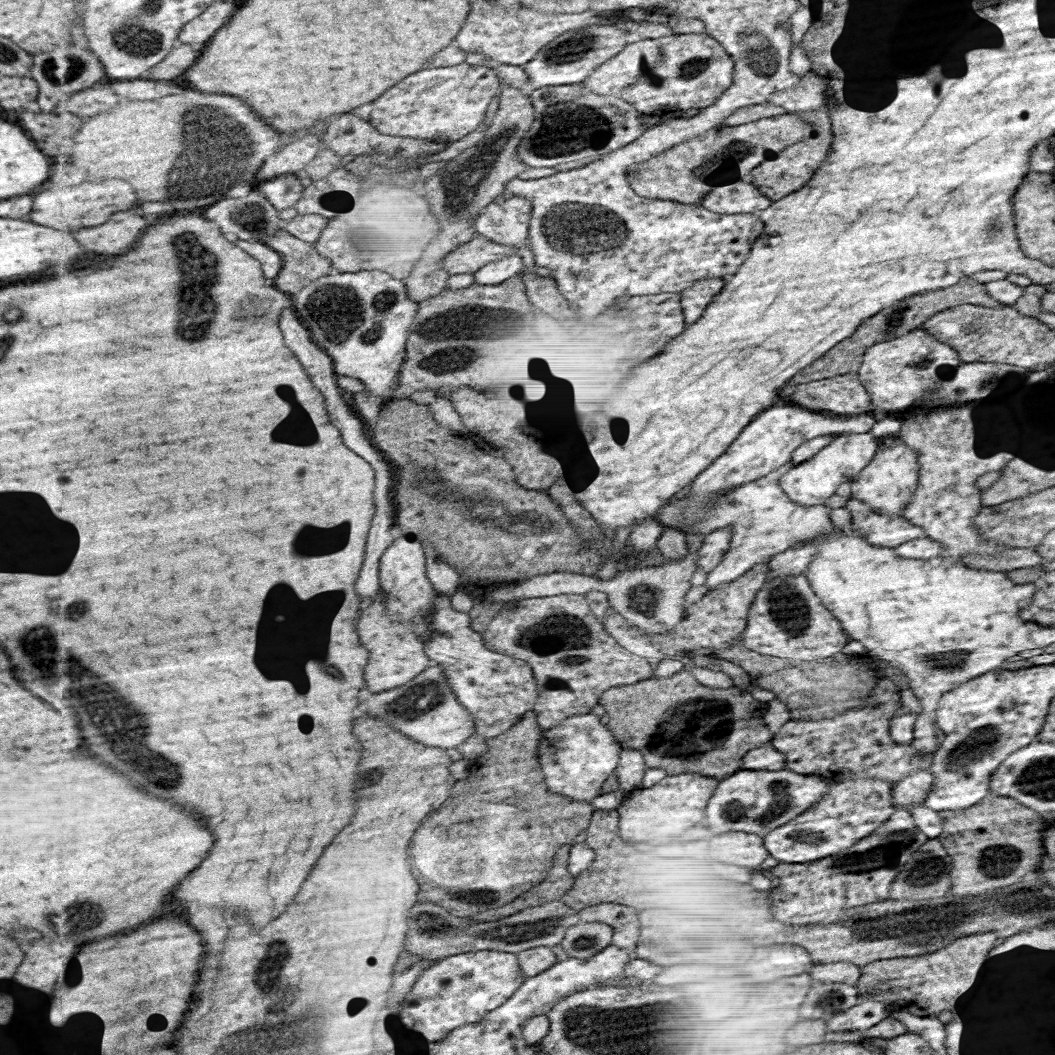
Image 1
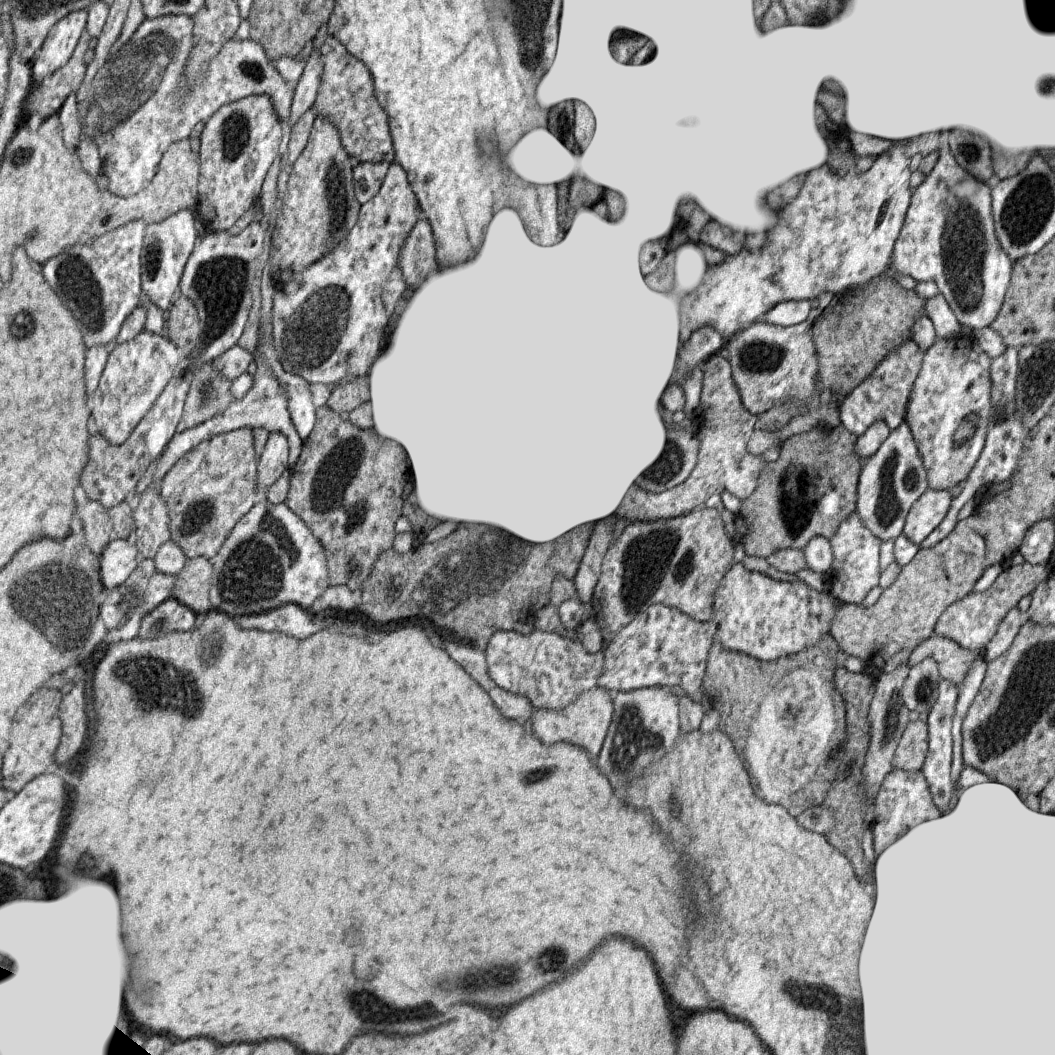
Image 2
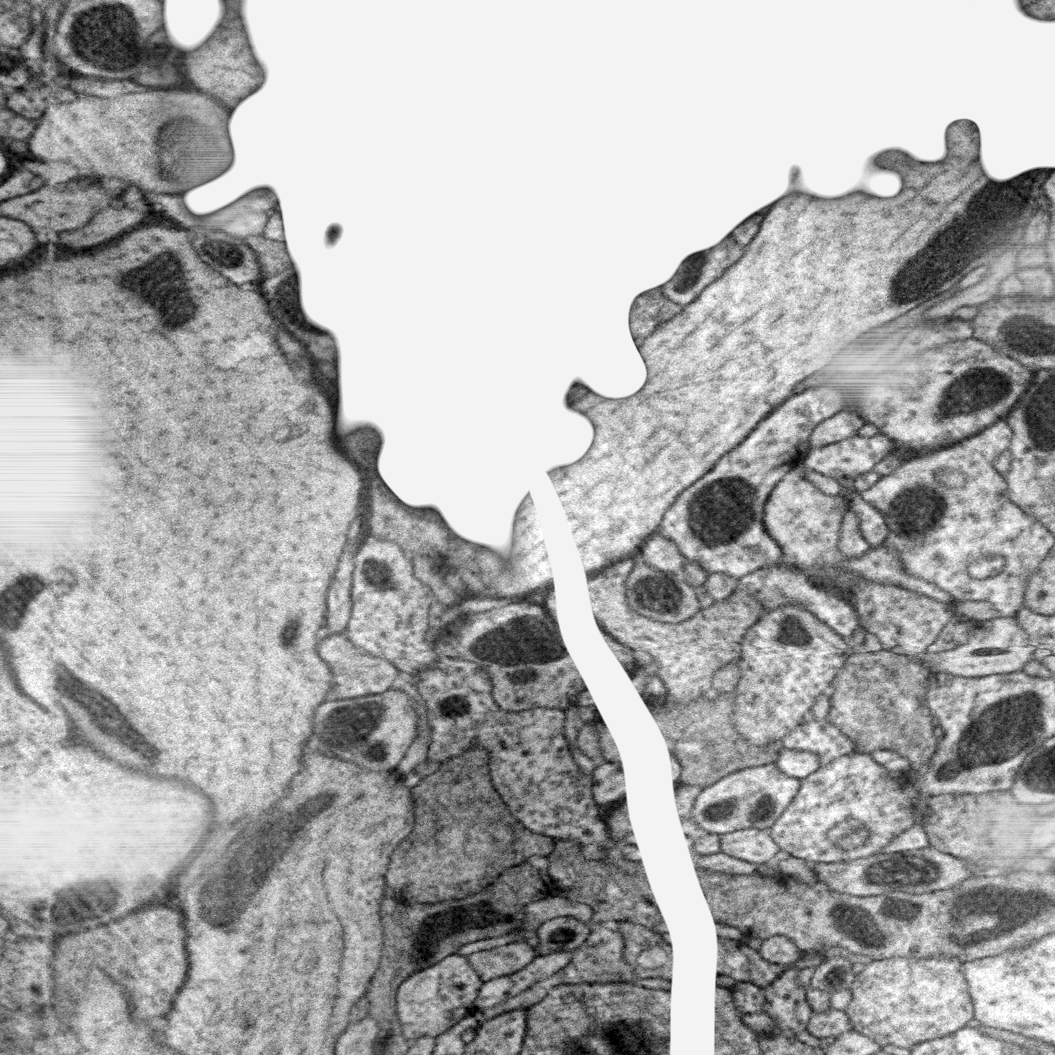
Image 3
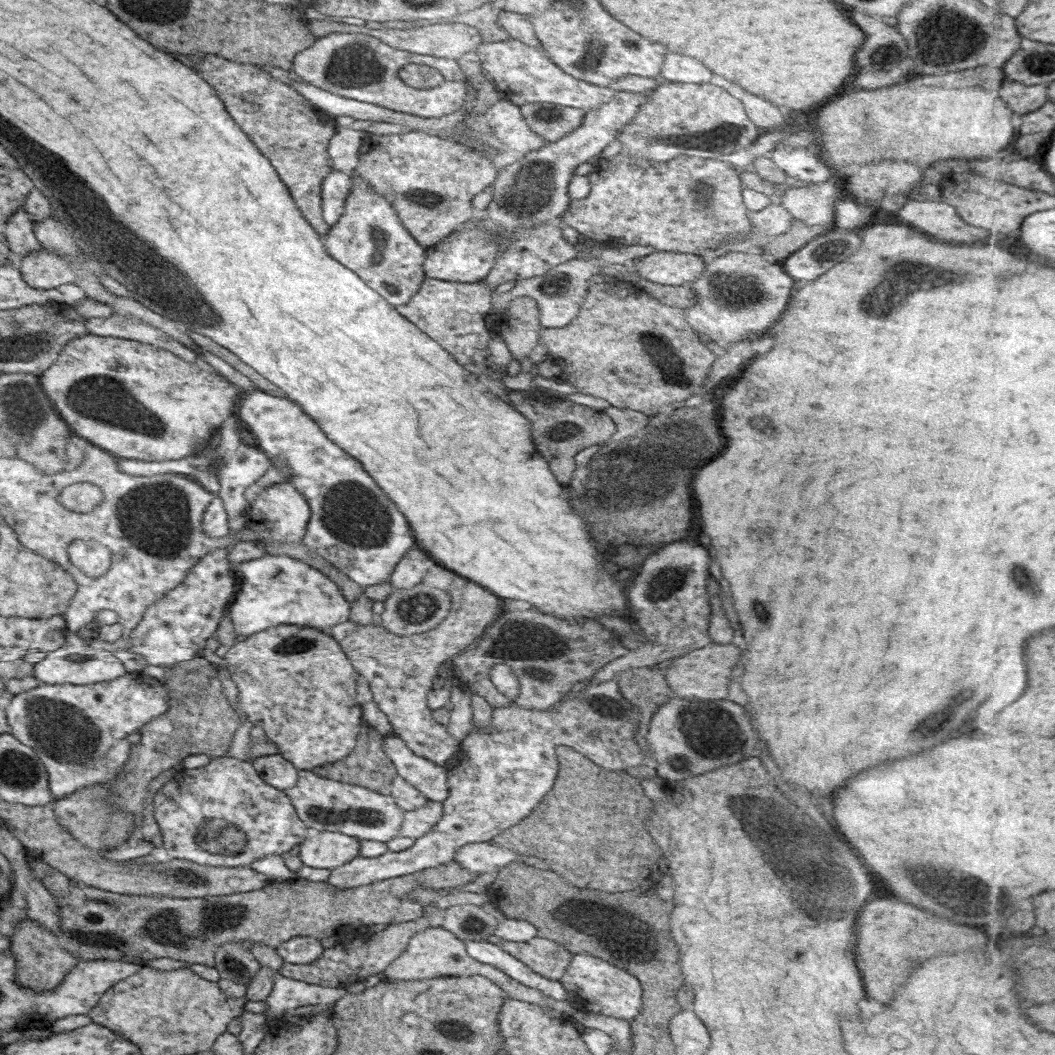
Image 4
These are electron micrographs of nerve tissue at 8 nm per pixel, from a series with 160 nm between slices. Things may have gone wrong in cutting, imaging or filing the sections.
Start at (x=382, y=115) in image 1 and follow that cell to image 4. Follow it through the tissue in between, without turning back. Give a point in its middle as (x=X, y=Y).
(x=533, y=191)

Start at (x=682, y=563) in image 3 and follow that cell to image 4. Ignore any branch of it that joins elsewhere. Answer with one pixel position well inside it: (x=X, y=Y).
(x=410, y=570)

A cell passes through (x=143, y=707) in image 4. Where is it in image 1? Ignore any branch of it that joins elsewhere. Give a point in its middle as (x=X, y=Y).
(x=984, y=721)

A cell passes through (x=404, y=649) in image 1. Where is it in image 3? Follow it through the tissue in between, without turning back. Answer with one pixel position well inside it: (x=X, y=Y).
(x=359, y=673)

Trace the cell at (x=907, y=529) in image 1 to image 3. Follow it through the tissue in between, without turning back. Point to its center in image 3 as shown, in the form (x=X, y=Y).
(x=875, y=529)

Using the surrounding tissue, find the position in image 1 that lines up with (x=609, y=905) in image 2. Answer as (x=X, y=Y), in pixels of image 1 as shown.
(x=235, y=782)

